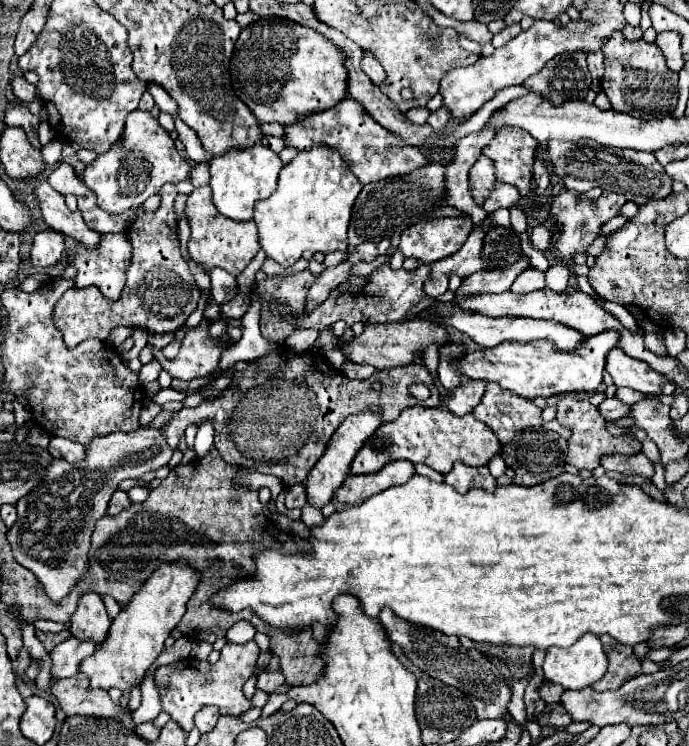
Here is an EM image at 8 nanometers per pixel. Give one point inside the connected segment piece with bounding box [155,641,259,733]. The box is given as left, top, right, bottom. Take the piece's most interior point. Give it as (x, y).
(186, 686)

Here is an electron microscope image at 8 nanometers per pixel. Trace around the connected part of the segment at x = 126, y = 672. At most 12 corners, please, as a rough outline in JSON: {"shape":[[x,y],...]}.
{"shape":[[163,563],[79,665],[91,689],[137,687],[199,575]]}

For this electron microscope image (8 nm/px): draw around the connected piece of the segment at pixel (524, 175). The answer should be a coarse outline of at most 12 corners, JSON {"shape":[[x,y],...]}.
{"shape":[[503,127],[483,149],[499,181],[531,189],[537,139]]}

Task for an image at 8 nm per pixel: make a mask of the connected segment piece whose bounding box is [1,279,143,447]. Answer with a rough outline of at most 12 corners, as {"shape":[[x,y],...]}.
{"shape":[[73,281],[3,291],[3,391],[89,447],[139,429],[137,373],[53,323]]}

